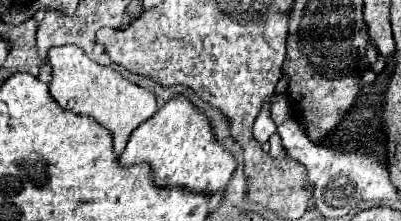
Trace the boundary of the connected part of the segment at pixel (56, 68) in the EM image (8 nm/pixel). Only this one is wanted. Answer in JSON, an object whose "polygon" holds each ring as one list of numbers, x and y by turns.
{"polygon":[[79,46,49,48,49,64,53,76,49,84,51,96,59,102,63,110,71,110,81,116,91,116,99,120,99,124,111,128,117,156,123,152,131,132,157,112,157,98,151,90,141,88,139,84,131,82,121,72,109,66,93,62]]}

